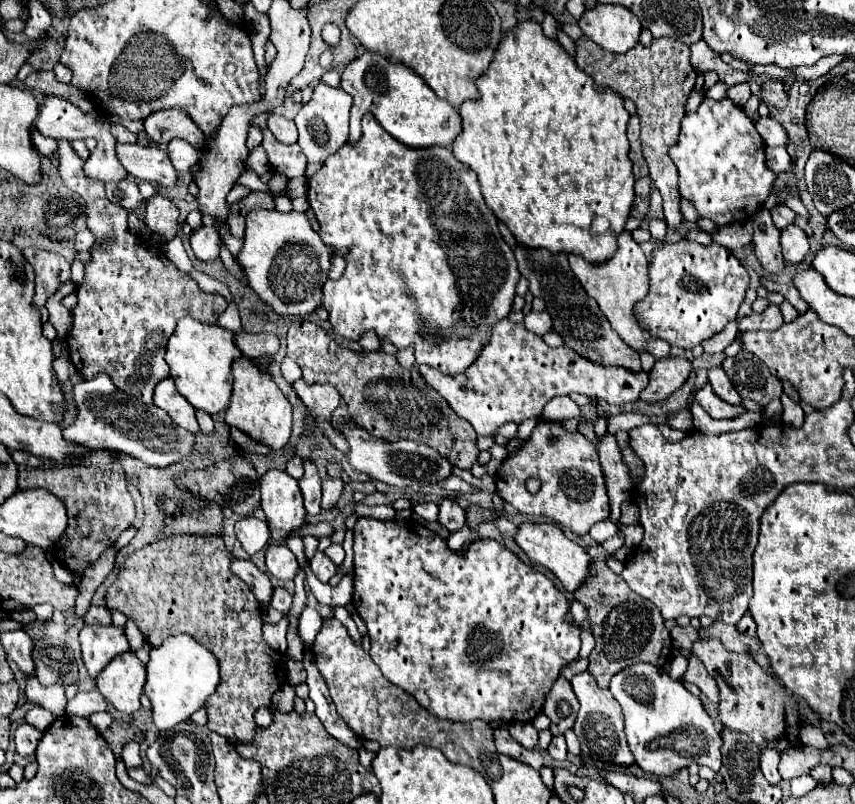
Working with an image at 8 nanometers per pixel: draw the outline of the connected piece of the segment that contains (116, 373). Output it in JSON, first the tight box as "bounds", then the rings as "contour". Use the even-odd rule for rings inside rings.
{"bounds":[59,142,229,406],"contour":[[[59,142],[59,174],[61,180],[65,182],[65,186],[73,192],[77,192],[79,196],[83,196],[83,200],[87,202],[87,226],[89,230],[97,236],[97,242],[93,244],[91,250],[91,262],[85,266],[85,282],[81,288],[77,288],[77,306],[73,308],[73,328],[67,336],[69,342],[69,356],[71,362],[75,364],[75,368],[81,372],[81,376],[85,380],[95,378],[95,374],[105,372],[111,376],[113,384],[143,400],[147,406],[153,404],[153,390],[155,386],[169,376],[169,366],[163,360],[165,354],[165,346],[169,336],[175,332],[175,324],[179,318],[183,316],[191,316],[191,318],[201,318],[203,324],[215,324],[217,318],[225,312],[225,308],[229,306],[227,300],[221,294],[209,294],[203,292],[197,282],[181,272],[175,264],[171,264],[161,250],[151,248],[143,242],[139,242],[135,236],[131,236],[127,232],[127,210],[123,210],[121,206],[115,206],[113,202],[107,202],[105,196],[105,186],[103,182],[91,182],[85,178],[83,174],[83,162],[75,150],[71,148],[69,142]],[[105,238],[111,238],[111,242],[107,246],[101,246]]]}

